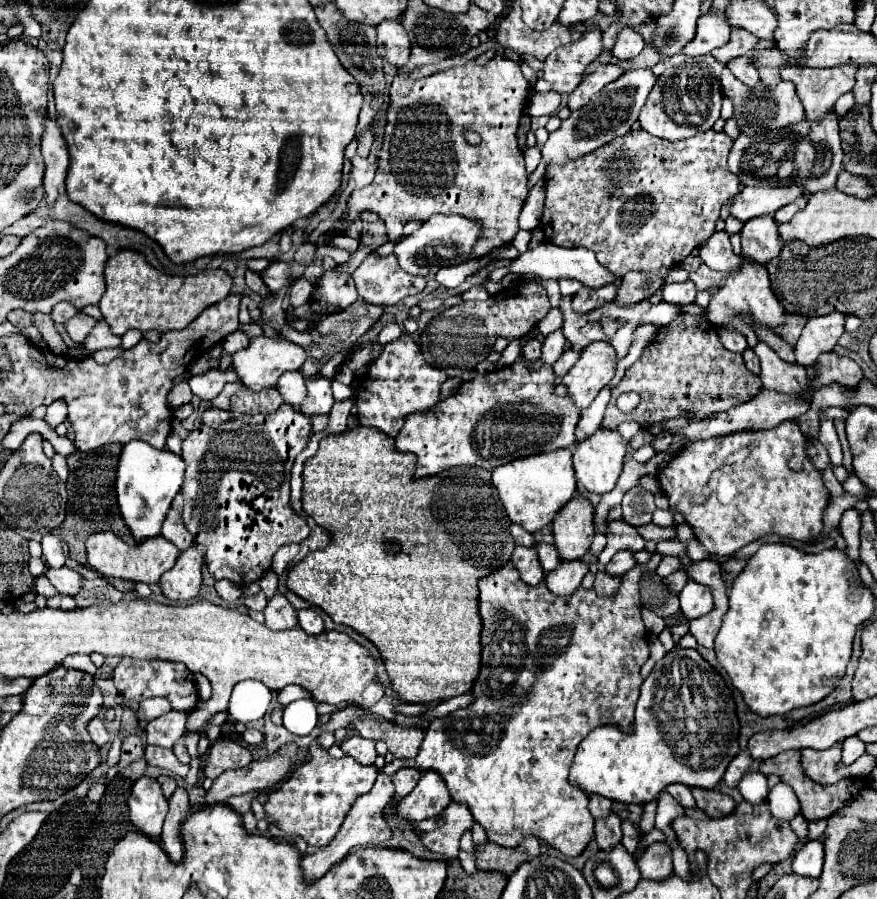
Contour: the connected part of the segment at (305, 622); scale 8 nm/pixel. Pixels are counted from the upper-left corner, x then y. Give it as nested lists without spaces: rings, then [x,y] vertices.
[[[311,608],[297,610],[297,618],[299,618],[299,626],[307,634],[319,634],[319,632],[323,632],[323,620],[321,620],[321,616],[317,616],[315,610],[311,610]]]

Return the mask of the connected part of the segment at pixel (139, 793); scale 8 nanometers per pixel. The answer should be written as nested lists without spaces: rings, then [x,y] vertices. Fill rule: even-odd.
[[[141,776],[133,784],[127,804],[133,826],[151,838],[157,838],[167,814],[167,798],[163,796],[159,782],[155,778]]]

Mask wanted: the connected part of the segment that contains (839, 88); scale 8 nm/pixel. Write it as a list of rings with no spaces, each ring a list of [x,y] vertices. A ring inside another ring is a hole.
[[[843,64],[843,66],[835,66],[835,68],[787,66],[785,70],[781,70],[781,78],[791,80],[797,86],[797,94],[805,106],[805,116],[815,120],[815,118],[821,118],[825,112],[829,112],[841,94],[849,92],[855,86],[855,70],[857,70],[855,64]]]

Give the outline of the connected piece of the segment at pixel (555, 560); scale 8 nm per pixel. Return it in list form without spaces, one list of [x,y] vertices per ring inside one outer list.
[[[537,544],[537,552],[539,552],[539,562],[545,572],[551,572],[561,564],[561,556],[553,544]]]

